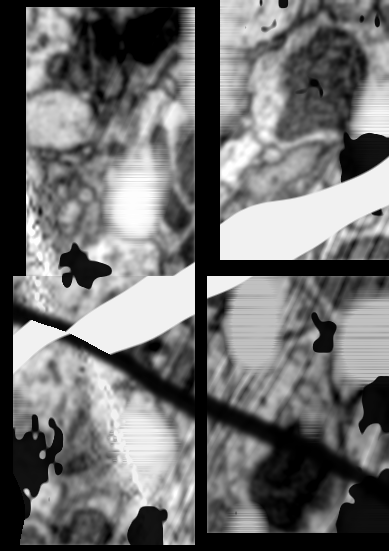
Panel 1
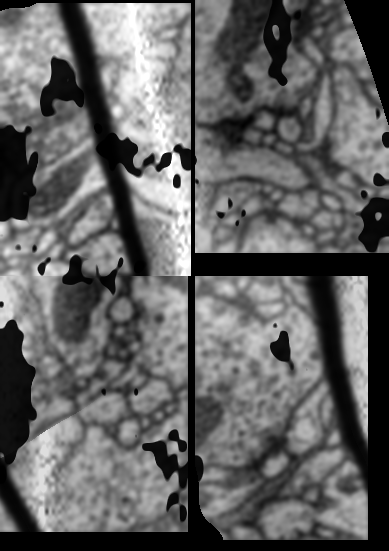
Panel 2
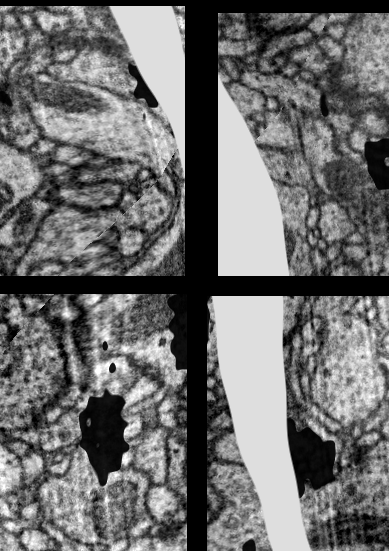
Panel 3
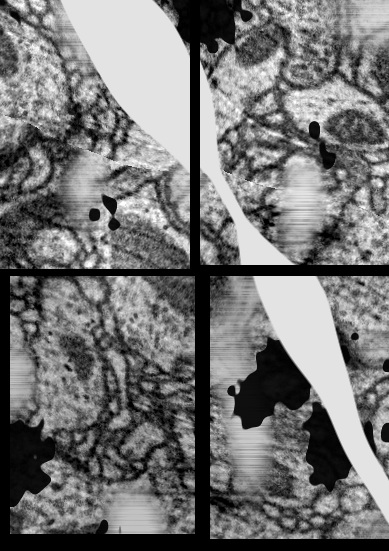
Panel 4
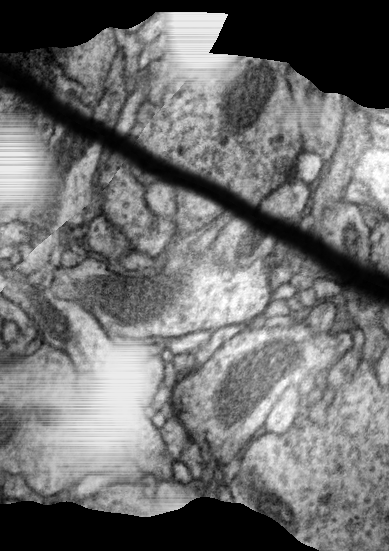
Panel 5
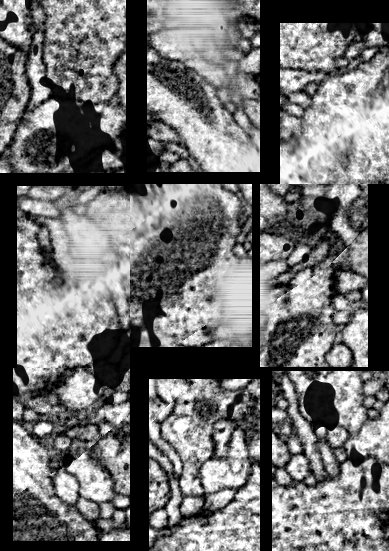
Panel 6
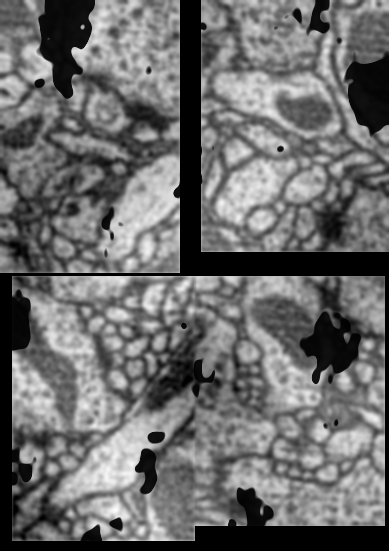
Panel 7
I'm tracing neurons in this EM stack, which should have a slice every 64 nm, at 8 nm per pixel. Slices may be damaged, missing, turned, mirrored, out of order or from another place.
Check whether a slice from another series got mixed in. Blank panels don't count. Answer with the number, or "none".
1

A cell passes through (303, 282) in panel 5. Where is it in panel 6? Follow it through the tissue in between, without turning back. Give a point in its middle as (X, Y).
(199, 404)

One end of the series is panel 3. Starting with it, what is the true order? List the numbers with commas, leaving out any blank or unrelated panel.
3, 4, 6, 7, 2, 5

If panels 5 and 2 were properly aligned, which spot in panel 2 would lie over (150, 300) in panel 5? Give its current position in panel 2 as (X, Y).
(159, 271)

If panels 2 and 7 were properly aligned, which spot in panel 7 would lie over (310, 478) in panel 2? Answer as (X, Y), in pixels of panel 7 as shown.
(116, 158)

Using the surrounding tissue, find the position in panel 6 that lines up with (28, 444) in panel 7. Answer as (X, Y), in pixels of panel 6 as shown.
(341, 186)

